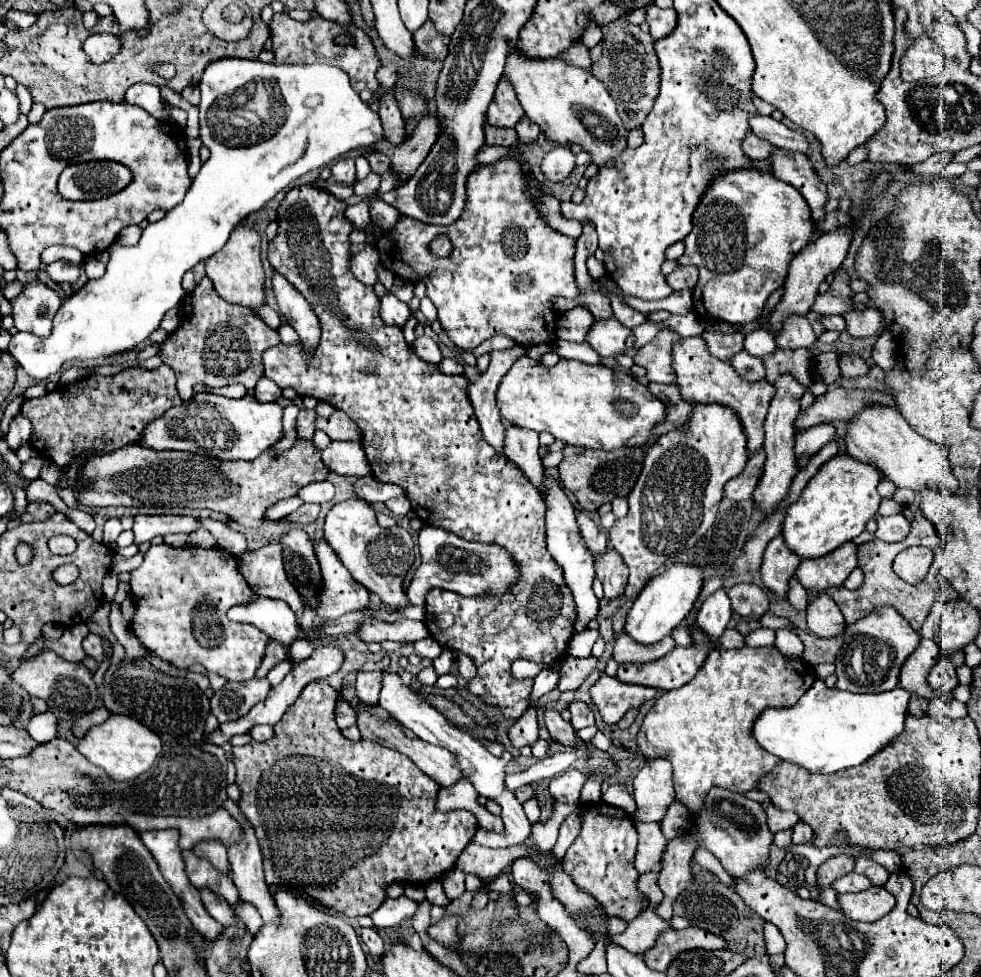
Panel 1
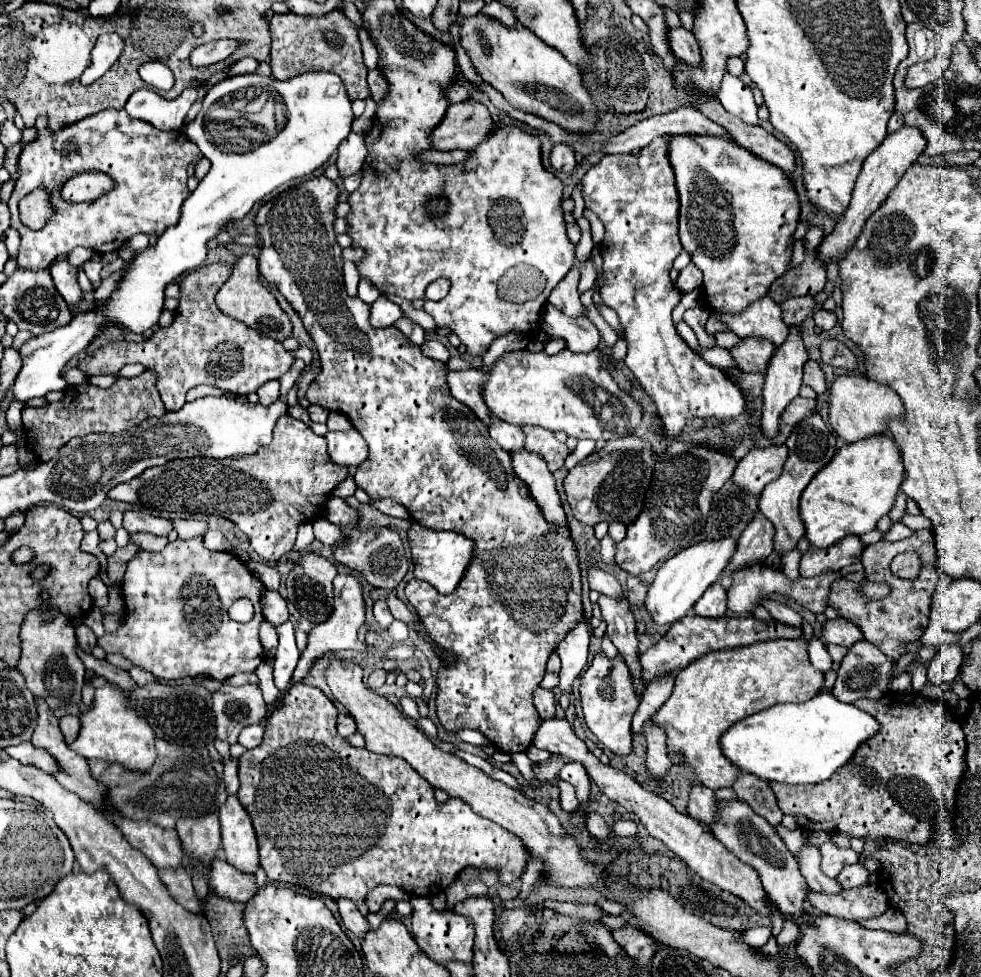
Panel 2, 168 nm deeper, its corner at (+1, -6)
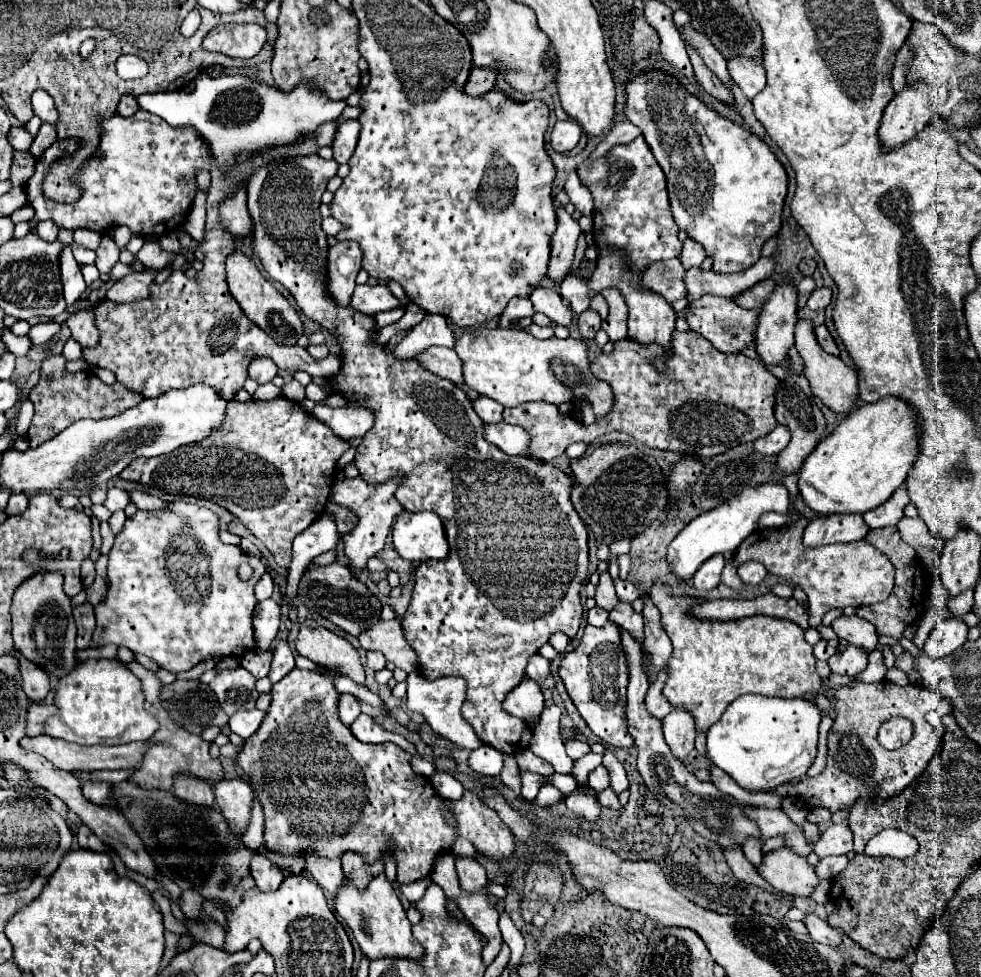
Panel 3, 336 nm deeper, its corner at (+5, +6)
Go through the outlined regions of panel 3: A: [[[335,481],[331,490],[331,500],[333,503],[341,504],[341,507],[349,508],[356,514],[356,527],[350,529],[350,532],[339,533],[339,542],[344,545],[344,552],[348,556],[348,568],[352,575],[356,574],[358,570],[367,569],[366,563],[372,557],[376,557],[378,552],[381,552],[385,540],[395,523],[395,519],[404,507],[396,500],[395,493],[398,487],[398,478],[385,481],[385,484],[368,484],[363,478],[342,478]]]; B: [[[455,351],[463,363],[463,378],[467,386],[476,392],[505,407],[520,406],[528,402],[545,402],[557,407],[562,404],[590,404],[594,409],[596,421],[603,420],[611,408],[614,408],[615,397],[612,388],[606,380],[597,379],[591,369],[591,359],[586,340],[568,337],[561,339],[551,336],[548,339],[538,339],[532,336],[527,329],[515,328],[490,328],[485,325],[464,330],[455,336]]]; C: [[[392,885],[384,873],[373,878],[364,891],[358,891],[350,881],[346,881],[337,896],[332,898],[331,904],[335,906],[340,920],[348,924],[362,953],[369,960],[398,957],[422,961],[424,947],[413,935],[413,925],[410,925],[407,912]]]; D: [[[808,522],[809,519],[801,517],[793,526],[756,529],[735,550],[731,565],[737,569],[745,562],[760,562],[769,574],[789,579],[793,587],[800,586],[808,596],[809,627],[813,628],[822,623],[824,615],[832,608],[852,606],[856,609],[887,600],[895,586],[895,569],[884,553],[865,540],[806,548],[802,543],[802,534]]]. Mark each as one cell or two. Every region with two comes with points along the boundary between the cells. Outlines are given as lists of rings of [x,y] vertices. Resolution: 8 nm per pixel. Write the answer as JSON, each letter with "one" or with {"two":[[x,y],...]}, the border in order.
{"A":"one","B":"one","C":"one","D":"one"}

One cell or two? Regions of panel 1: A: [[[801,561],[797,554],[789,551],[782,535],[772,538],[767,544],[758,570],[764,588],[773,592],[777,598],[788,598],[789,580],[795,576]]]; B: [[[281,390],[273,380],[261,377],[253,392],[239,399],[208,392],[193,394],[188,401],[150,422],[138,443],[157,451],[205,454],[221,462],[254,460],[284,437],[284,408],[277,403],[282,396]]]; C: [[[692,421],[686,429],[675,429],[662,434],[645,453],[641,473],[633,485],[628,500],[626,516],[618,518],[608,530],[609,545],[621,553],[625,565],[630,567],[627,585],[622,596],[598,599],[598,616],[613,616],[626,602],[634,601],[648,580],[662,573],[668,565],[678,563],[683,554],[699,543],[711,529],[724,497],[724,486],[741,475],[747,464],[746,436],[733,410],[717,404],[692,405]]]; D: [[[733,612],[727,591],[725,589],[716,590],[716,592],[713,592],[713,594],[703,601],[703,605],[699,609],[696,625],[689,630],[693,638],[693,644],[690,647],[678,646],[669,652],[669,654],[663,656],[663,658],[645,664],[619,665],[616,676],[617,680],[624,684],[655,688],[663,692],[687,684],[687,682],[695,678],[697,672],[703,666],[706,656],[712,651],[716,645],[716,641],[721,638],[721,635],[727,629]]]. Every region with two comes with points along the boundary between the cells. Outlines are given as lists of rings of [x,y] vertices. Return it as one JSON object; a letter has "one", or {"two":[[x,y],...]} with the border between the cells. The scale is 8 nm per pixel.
{"A":"one","B":{"two":[[251,392],[258,401],[276,402]]},"C":"one","D":{"two":[[696,625],[695,627],[708,640],[715,641]]}}

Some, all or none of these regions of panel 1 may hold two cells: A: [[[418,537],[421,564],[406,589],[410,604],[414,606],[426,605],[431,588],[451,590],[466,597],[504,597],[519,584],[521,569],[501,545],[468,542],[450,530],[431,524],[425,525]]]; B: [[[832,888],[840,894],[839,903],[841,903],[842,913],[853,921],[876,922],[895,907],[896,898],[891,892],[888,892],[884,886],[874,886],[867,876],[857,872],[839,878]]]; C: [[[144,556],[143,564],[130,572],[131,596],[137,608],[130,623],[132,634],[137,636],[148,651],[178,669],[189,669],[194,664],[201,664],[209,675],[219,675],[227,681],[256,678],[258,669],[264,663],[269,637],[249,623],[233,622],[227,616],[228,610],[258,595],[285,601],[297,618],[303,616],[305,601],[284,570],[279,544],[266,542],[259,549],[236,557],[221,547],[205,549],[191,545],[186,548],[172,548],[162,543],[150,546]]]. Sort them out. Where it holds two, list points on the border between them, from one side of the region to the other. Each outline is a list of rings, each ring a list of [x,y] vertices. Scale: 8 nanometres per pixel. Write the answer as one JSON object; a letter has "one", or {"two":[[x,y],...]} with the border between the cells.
{"A":"one","B":{"two":[[874,886],[857,893],[840,895]]},"C":{"two":[[236,557],[237,568],[255,595]]}}

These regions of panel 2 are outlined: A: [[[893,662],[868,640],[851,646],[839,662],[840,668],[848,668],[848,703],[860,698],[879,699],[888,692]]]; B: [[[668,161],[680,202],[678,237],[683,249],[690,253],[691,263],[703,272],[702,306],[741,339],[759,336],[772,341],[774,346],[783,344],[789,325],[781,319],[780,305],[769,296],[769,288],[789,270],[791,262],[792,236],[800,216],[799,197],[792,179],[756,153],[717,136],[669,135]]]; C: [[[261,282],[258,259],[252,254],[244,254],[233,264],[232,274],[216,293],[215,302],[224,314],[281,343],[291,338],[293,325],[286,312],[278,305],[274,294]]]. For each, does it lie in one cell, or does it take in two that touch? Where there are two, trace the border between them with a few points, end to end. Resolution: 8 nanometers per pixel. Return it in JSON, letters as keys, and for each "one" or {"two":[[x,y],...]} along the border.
{"A":"one","B":{"two":[[768,294],[765,293],[757,297],[739,312],[718,310],[716,308],[709,311]]},"C":"one"}

